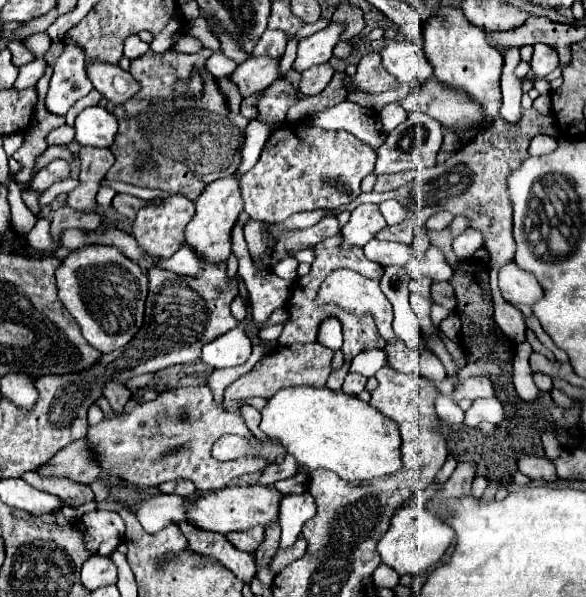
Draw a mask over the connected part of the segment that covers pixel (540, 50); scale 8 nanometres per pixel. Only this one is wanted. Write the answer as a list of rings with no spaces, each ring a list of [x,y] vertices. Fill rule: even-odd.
[[[536,44],[534,46],[534,56],[530,60],[530,66],[532,66],[532,72],[534,72],[536,78],[548,76],[558,66],[556,50],[546,46],[546,44]]]

